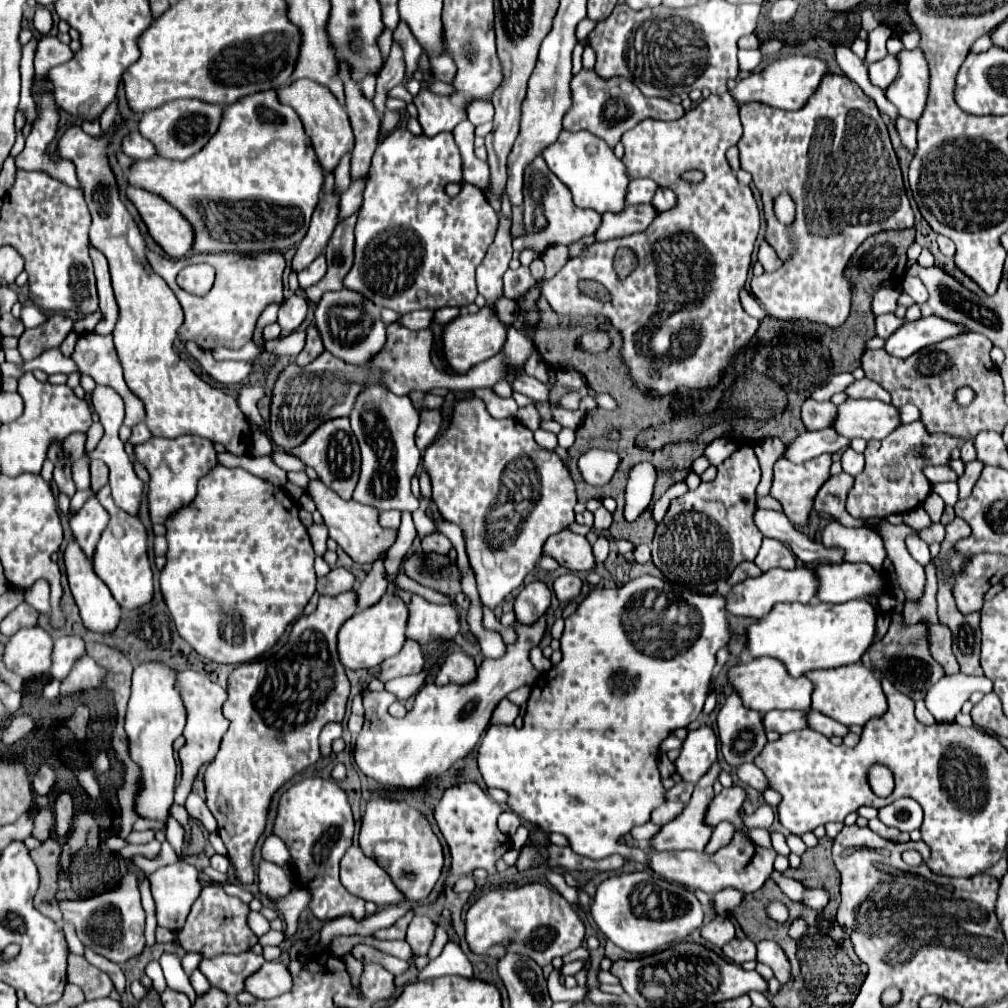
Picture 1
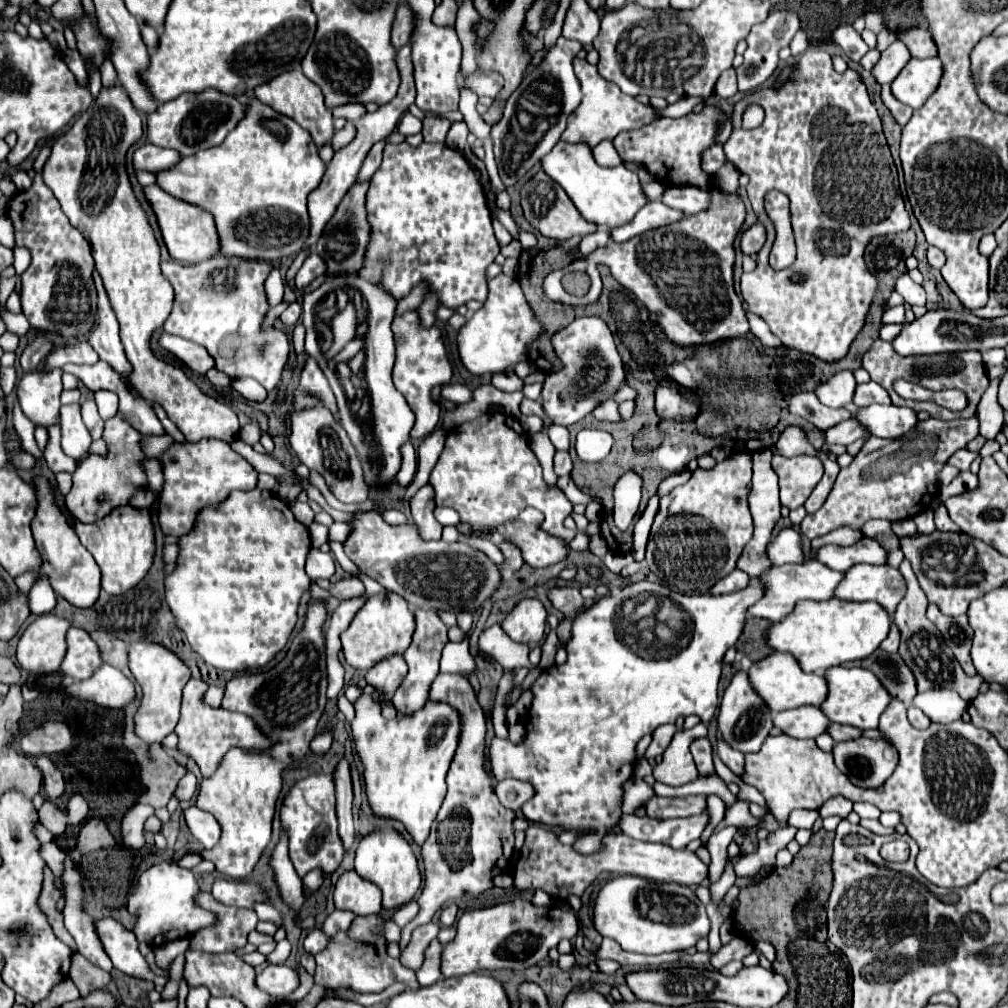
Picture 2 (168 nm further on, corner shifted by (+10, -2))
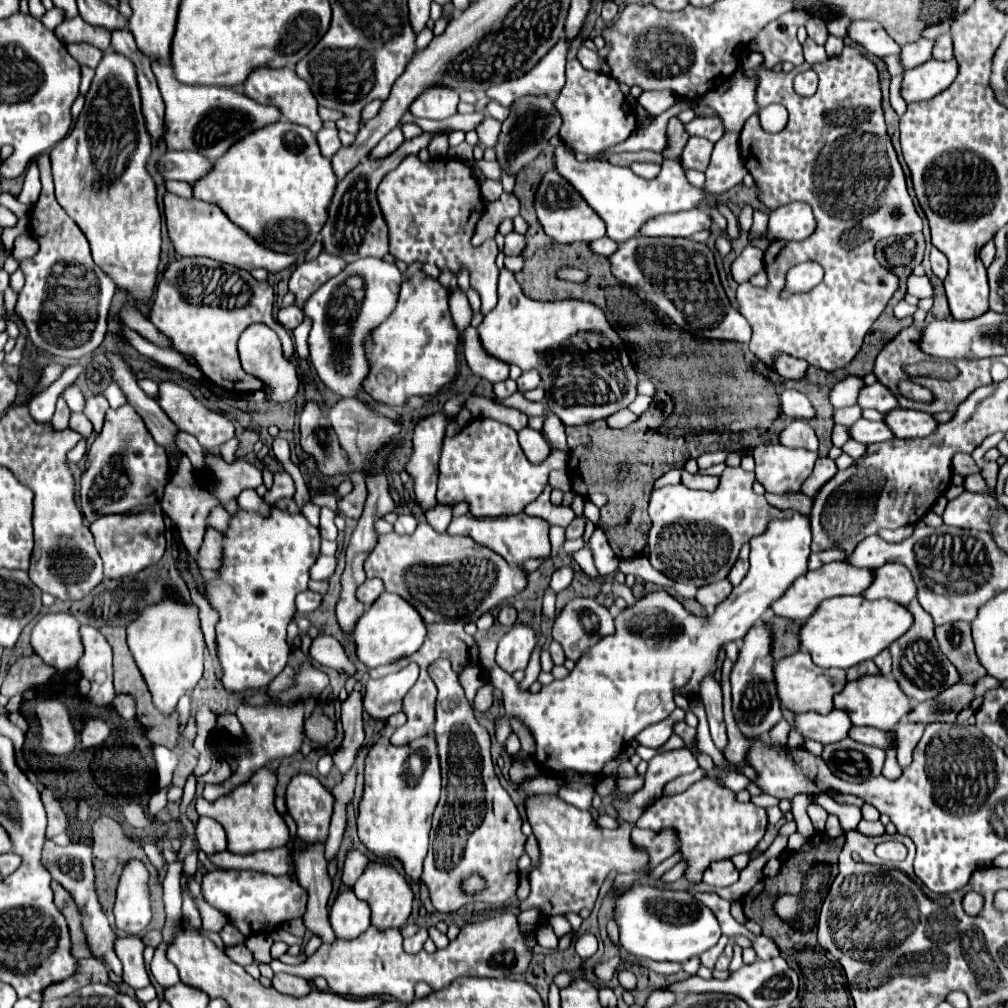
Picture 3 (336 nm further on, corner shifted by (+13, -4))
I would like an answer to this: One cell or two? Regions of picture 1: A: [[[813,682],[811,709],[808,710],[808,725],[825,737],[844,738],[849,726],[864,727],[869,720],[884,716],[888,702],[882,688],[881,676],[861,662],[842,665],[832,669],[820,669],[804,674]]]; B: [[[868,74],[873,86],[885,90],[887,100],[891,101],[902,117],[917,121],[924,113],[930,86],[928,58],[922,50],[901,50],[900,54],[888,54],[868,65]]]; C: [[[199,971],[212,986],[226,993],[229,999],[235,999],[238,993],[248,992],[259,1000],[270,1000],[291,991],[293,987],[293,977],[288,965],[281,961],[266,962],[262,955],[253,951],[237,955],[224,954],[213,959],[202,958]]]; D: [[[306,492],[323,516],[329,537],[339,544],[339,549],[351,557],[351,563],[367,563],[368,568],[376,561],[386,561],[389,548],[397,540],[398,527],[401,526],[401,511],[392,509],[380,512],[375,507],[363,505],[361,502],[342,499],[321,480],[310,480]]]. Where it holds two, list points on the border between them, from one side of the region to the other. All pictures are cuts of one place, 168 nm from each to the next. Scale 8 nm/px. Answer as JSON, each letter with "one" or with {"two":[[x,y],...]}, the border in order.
{"A":{"two":[[811,709],[819,710],[848,726]]},"B":{"two":[[899,55],[899,71],[885,90]]},"C":{"two":[[265,961],[244,981],[245,991]]},"D":{"two":[[380,512],[379,522],[386,527],[397,529]]}}

